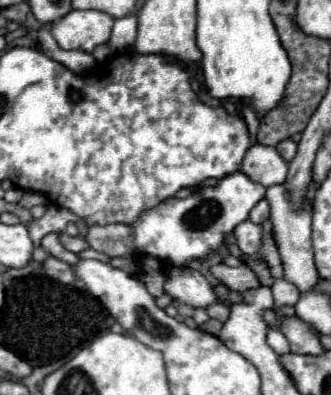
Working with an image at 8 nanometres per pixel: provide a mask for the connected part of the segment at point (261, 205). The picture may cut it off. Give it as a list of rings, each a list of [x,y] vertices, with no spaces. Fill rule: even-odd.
[[[263,198],[263,200],[259,200],[259,202],[255,204],[255,208],[251,210],[249,220],[255,222],[255,224],[263,224],[267,218],[269,218],[269,204],[267,204],[267,200]]]

